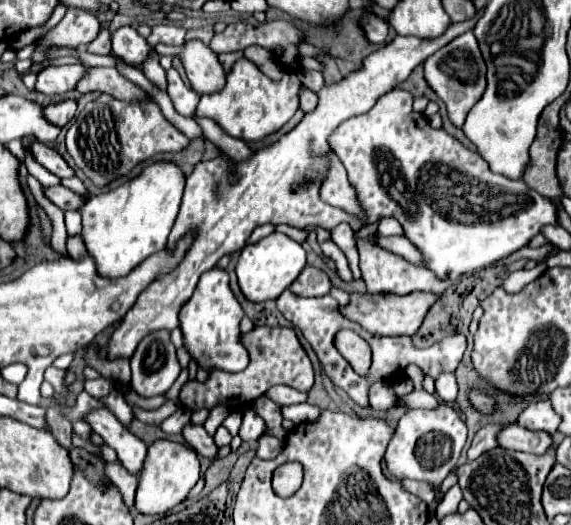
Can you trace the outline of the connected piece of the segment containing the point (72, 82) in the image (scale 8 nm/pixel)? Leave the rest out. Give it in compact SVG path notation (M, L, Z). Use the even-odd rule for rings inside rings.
M71 64L71 66L49 66L37 76L35 90L45 96L67 94L77 88L77 82L85 76L85 64Z

